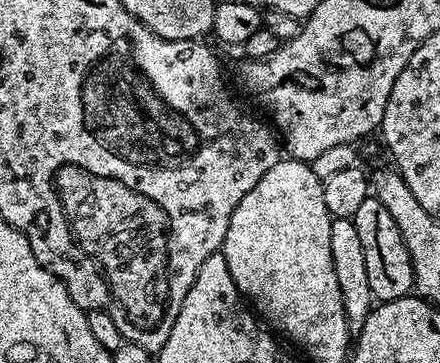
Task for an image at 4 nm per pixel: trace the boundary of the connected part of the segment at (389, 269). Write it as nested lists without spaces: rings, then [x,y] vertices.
[[[375,195],[363,199],[359,211],[353,216],[355,231],[359,231],[359,240],[363,242],[363,256],[367,262],[367,280],[371,282],[371,291],[378,302],[394,301],[400,297],[410,296],[413,289],[413,268],[411,255],[407,251],[407,243],[403,243],[403,235],[399,235],[399,227],[395,227],[395,219],[383,203]]]

